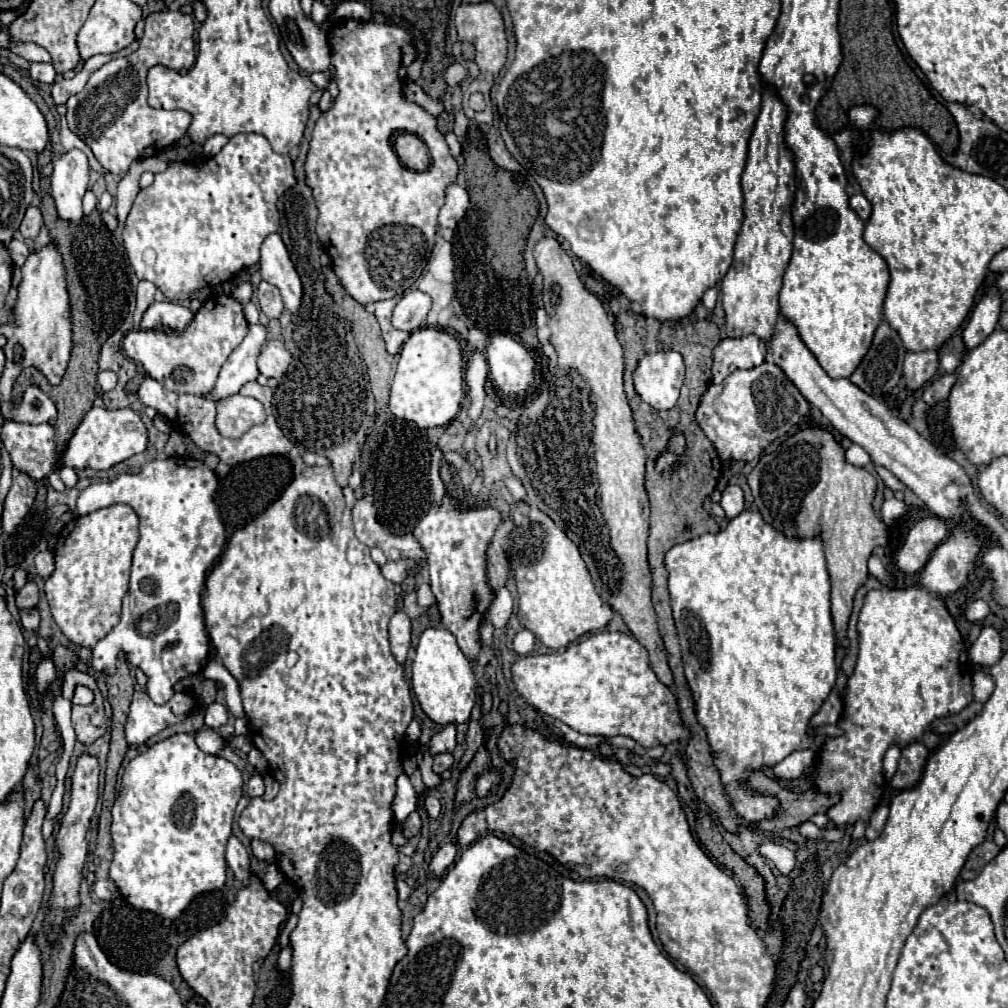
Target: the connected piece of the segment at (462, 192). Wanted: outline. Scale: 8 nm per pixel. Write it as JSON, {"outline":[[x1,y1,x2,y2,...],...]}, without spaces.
{"outline":[[458,183,450,185,446,191,446,203,438,215,438,225,448,227,448,229,456,229,468,209,468,205,470,205,468,191,464,187,460,187]]}

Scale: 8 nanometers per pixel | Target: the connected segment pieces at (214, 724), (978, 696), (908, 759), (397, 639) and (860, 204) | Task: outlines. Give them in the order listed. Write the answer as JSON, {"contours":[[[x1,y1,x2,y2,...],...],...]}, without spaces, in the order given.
{"contours":[[[212,703,212,705,208,705,208,709,206,709,206,727,212,727,212,729,218,729,220,725,224,725,226,723,226,719,228,719,228,711,226,711,226,707,224,705,220,705,220,703]],[[976,671,972,677,972,693,974,693,974,701,984,703,990,693,994,689,994,681,990,679,990,675,986,675,984,671]],[[920,741,910,743,902,749,902,757,898,759,898,771,892,777,890,785,894,789,908,789,910,785,918,783,918,777,922,777,922,769,928,761,928,747]],[[402,611,390,619,390,649,398,663,406,661,410,649,410,619]],[[862,193,854,195,854,197,850,199,850,205,852,205,852,209,858,213,858,217,860,217,862,221,868,221,868,219,870,219,870,215,872,215,872,205,868,203,868,199,866,199]]]}

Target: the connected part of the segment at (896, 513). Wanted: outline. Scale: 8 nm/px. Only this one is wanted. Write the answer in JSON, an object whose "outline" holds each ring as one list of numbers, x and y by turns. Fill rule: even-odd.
{"outline":[[890,497,884,501,882,509,880,509,880,515,882,515,882,521,886,525,890,525,894,519,898,519,902,513,906,511,906,505,902,501,898,501,896,497]]}

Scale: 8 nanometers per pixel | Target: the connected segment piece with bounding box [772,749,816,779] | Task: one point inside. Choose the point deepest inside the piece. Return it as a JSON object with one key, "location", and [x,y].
{"location":[792,767]}

